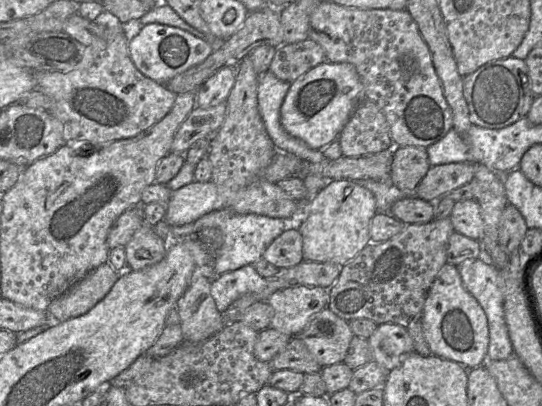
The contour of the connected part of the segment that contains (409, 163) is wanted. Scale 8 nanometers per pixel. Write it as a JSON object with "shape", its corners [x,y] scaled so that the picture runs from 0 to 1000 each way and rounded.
{"shape":[[[727,362],[720,446],[745,473],[762,473],[793,414],[788,362]]]}

